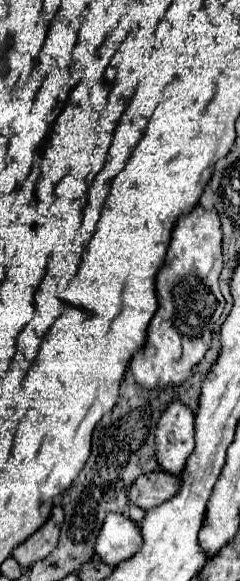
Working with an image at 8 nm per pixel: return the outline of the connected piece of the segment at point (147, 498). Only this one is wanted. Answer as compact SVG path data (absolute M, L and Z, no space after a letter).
M153 471L139 475L133 481L127 491L127 497L133 505L141 509L153 509L169 501L177 493L177 489L179 489L179 477L169 475L165 471Z

